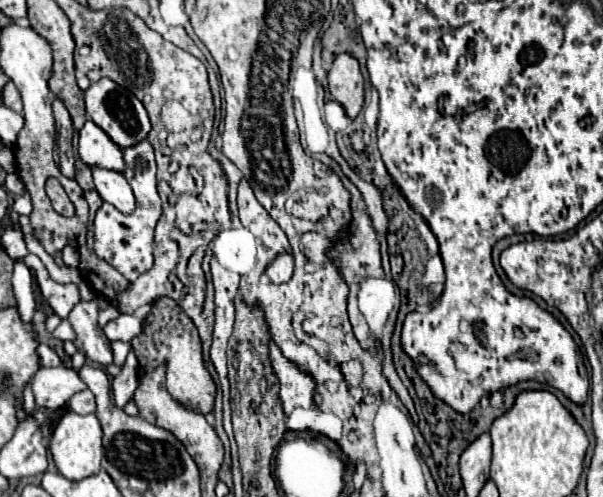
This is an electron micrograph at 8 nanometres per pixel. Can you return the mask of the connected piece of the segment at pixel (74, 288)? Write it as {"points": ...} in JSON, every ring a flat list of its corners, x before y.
{"points":[[28,254,24,258,24,262,26,262,28,268,34,268,42,296,52,306,54,314,58,314,60,318,68,318,70,310,80,302,78,284,58,284,58,282,54,282,50,278,46,266,42,264,42,260,36,254]]}

